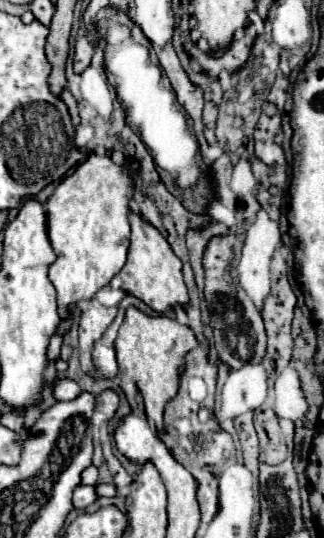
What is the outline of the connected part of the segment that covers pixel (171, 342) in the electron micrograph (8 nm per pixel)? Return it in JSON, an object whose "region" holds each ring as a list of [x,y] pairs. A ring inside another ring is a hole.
{"region":[[[130,306],[118,330],[114,348],[116,348],[116,358],[118,358],[118,370],[120,370],[118,372],[120,388],[126,394],[128,402],[134,402],[134,394],[136,390],[140,390],[144,396],[146,416],[152,418],[158,430],[164,430],[162,412],[164,412],[166,402],[170,402],[176,396],[180,366],[184,364],[184,354],[196,348],[196,338],[192,330],[184,324],[178,324],[174,318],[148,316],[142,310]]]}

